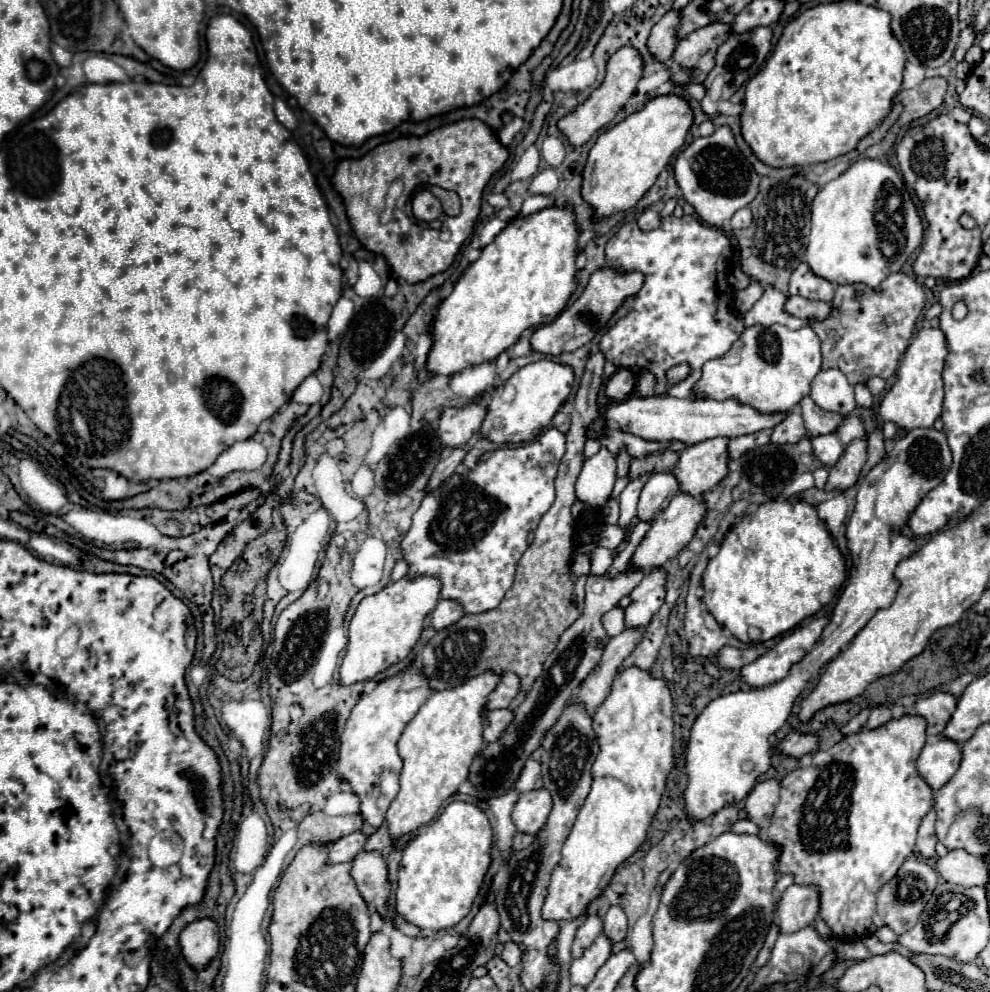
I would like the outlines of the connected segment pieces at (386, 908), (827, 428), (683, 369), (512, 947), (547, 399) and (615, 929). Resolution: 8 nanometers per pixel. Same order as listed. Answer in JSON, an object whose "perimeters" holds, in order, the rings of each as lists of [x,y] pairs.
{"perimeters":[[[[364,851],[352,861],[350,871],[358,891],[362,893],[364,901],[376,909],[382,919],[390,919],[390,879],[386,861],[380,853]]],[[[804,397],[800,401],[800,409],[802,409],[802,417],[806,421],[806,429],[808,429],[808,435],[810,437],[836,433],[838,427],[842,425],[842,421],[844,421],[844,415],[842,413],[824,411],[810,397]]],[[[680,363],[680,365],[674,365],[668,369],[666,373],[666,379],[668,379],[668,385],[676,385],[680,381],[684,381],[688,375],[692,373],[692,367],[688,363]]],[[[508,941],[508,943],[504,945],[504,951],[502,951],[500,957],[502,957],[510,967],[516,967],[516,965],[520,963],[522,951],[520,951],[520,947],[518,947],[514,941]]],[[[540,359],[522,367],[490,399],[480,435],[496,443],[522,443],[536,439],[548,427],[556,411],[564,405],[566,397],[572,391],[572,383],[574,369],[552,359]]],[[[620,905],[610,907],[602,921],[604,921],[604,933],[606,933],[606,937],[610,937],[612,941],[622,941],[626,937],[628,919],[626,919],[626,913],[624,913],[624,909]]]]}

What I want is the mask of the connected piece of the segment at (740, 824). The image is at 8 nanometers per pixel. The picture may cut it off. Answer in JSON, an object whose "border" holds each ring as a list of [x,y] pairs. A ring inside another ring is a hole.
{"border":[[[736,821],[734,825],[732,825],[732,831],[734,833],[750,833],[750,835],[756,835],[758,833],[758,825],[754,823],[754,821]]]}

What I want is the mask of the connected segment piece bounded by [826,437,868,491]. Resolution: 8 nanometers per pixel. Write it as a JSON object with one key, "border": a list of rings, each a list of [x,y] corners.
{"border":[[[862,437],[862,439],[854,439],[844,455],[838,459],[838,463],[830,469],[830,475],[828,475],[828,483],[826,483],[826,491],[830,489],[850,489],[858,483],[858,477],[860,477],[860,471],[866,463],[866,449],[868,449],[868,437]]]}

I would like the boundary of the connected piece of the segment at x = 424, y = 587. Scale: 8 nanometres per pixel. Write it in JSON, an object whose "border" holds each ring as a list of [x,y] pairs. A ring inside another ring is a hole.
{"border":[[[420,575],[414,579],[402,577],[382,591],[364,597],[350,621],[350,643],[340,667],[340,683],[352,685],[356,681],[372,679],[376,673],[406,659],[424,629],[424,619],[436,609],[440,601],[440,589],[442,583],[438,577]]]}

